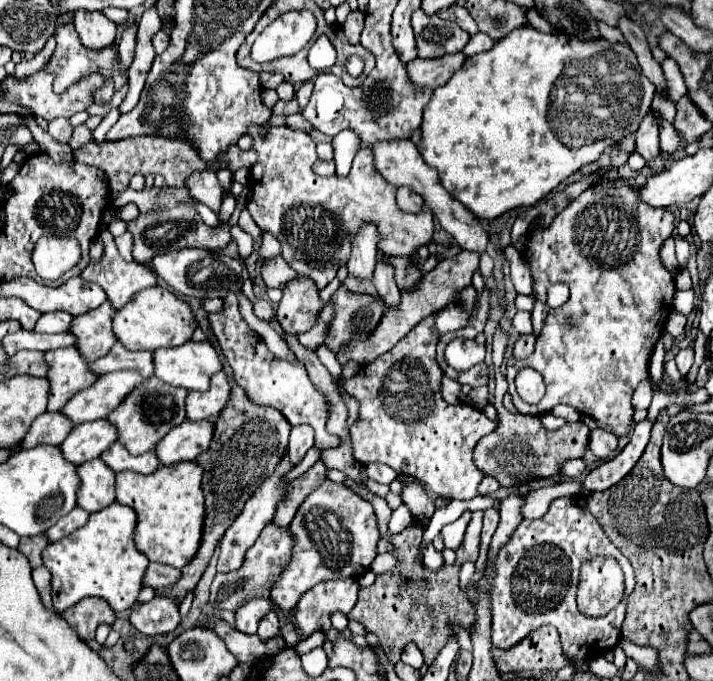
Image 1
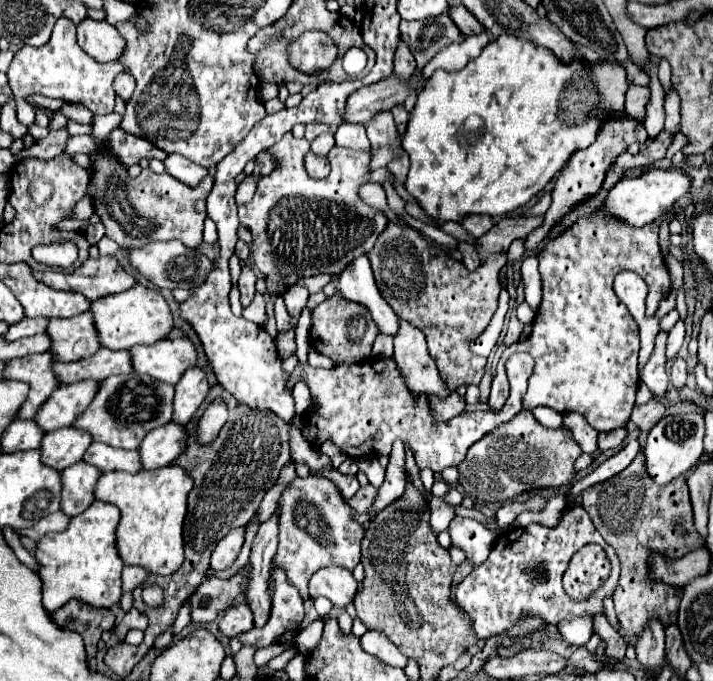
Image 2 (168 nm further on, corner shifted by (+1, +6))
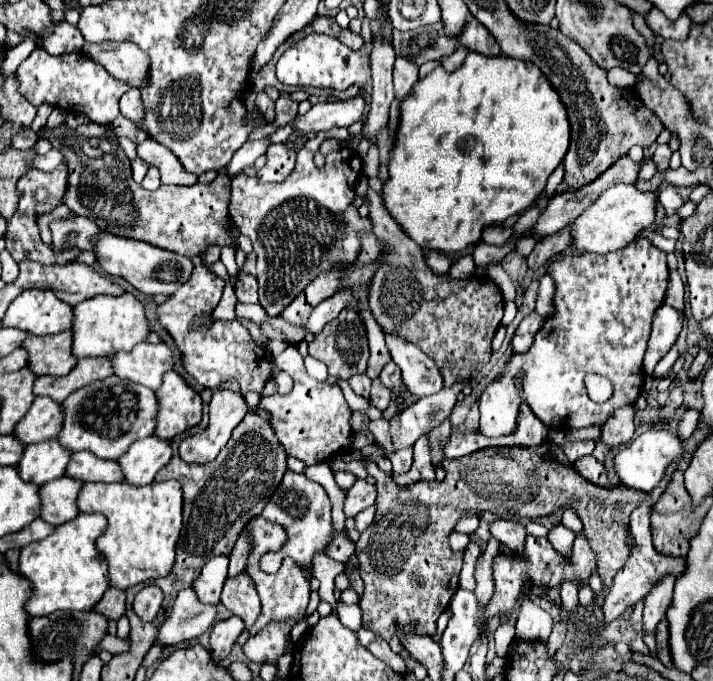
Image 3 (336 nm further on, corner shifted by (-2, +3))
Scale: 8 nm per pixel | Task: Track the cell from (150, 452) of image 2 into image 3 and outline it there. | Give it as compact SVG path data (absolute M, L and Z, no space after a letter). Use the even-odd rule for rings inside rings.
M148 436L132 444L128 452L122 454L116 462L122 468L124 482L132 486L146 486L146 484L152 484L154 474L164 464L168 464L170 458L172 458L170 442L160 440L156 436Z

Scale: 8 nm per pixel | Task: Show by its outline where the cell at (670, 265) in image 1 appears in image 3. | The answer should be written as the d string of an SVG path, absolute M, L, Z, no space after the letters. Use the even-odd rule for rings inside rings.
M674 186L662 188L660 194L658 194L658 200L660 200L660 204L666 208L666 214L674 214L676 208L680 208L680 206L684 204L680 192L678 192Z

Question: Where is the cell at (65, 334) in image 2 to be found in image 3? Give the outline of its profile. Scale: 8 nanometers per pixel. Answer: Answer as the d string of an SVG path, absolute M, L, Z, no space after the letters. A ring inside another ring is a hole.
M60 332L56 336L26 336L22 348L28 352L28 368L36 376L52 374L66 376L76 358L72 356L72 332Z

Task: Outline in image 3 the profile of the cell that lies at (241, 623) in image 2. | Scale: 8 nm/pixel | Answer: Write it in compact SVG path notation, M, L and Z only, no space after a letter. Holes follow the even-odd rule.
M230 616L228 620L220 620L212 626L212 630L210 630L210 656L216 664L230 654L234 642L242 630L244 630L244 626L240 624L240 620L236 616Z

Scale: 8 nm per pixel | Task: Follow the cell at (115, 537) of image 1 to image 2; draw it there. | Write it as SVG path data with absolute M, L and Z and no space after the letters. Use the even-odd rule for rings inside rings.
M95 501L87 511L73 517L65 531L39 539L35 557L41 563L43 605L49 613L57 611L69 599L81 599L93 607L113 607L121 601L121 571L125 563L117 553L115 529L119 521L121 511L115 509L115 505Z

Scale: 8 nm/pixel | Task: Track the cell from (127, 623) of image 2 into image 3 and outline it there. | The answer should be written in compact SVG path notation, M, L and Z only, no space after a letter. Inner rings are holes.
M104 636L104 640L94 648L94 656L96 654L100 654L102 650L108 650L108 652L112 652L112 654L116 654L116 652L124 652L124 648L128 648L128 638L126 640L120 640L120 638L116 638L116 636Z

